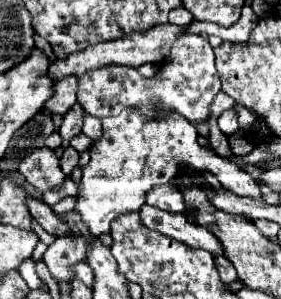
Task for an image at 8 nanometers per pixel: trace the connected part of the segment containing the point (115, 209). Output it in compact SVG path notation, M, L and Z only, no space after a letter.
M131 108L123 110L115 118L105 118L103 136L91 146L89 152L91 160L83 168L75 210L81 214L83 222L95 236L109 232L109 224L115 216L131 210L141 210L147 192L153 186L173 182L181 168L189 172L209 170L225 188L231 188L235 194L263 200L261 186L255 182L255 178L239 166L217 156L211 148L199 146L195 126L173 110L157 110L153 118L147 118L137 108Z

